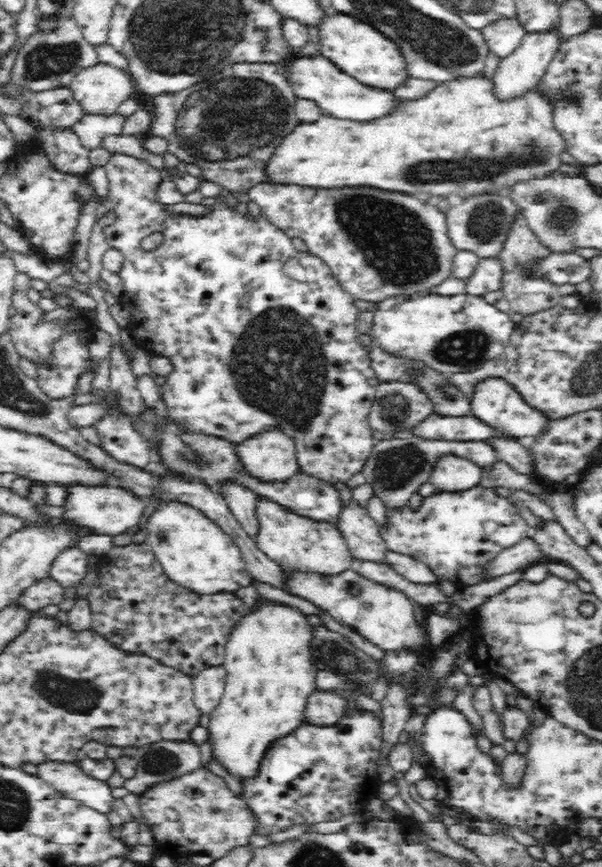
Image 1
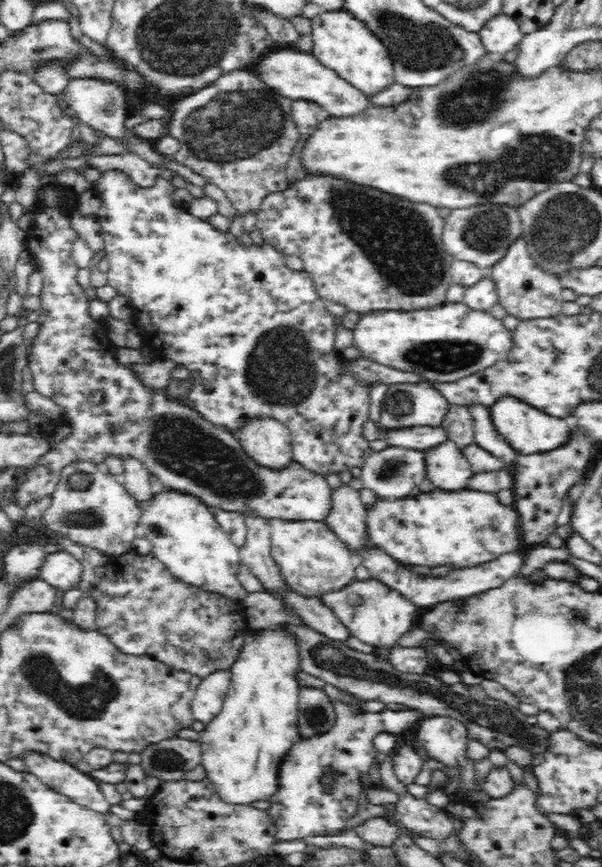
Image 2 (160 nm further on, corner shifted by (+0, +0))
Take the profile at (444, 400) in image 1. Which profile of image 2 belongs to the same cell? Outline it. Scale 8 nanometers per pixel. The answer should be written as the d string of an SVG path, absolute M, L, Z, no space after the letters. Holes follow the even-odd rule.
M448 403L441 423L447 428L450 440L458 447L474 443L475 423L468 405Z

